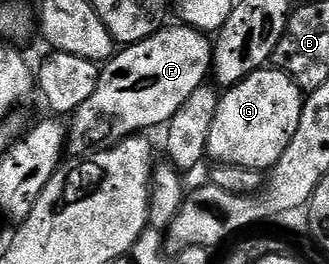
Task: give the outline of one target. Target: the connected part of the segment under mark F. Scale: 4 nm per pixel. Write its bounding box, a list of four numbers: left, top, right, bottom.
[73,26,213,145]

